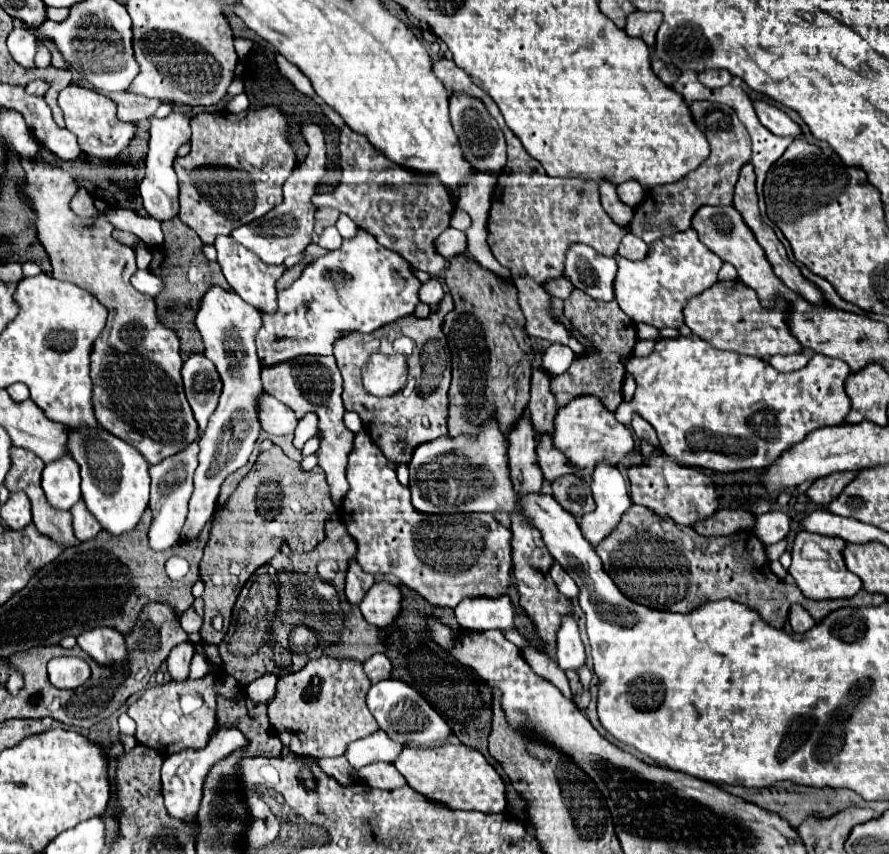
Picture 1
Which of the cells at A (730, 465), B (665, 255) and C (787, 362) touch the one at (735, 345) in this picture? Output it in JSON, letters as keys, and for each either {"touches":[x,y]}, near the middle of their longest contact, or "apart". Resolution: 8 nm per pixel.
{"A":{"touches":[728,350]},"B":{"touches":[694,296]},"C":{"touches":[785,354]}}

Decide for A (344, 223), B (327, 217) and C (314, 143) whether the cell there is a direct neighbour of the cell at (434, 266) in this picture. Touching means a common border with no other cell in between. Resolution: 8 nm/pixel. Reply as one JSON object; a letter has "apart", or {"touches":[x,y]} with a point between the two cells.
{"A":{"touches":[351,219]},"B":{"touches":[330,207]},"C":{"touches":[312,202]}}

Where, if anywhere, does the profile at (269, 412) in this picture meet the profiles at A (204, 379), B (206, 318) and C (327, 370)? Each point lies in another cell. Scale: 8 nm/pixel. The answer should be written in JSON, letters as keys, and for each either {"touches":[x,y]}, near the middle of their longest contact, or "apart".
{"A":"apart","B":{"touches":[256,412]},"C":{"touches":[283,404]}}

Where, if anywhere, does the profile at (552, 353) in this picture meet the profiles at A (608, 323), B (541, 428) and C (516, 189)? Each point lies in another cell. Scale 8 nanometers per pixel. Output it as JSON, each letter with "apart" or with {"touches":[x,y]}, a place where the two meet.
{"A":{"touches":[565,372]},"B":{"touches":[545,372]},"C":{"touches":[560,344]}}

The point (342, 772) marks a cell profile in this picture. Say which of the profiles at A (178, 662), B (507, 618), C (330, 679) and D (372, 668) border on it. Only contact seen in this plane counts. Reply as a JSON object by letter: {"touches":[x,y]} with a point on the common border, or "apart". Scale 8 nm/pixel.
{"A":"apart","B":"apart","C":{"touches":[330,756]},"D":"apart"}

